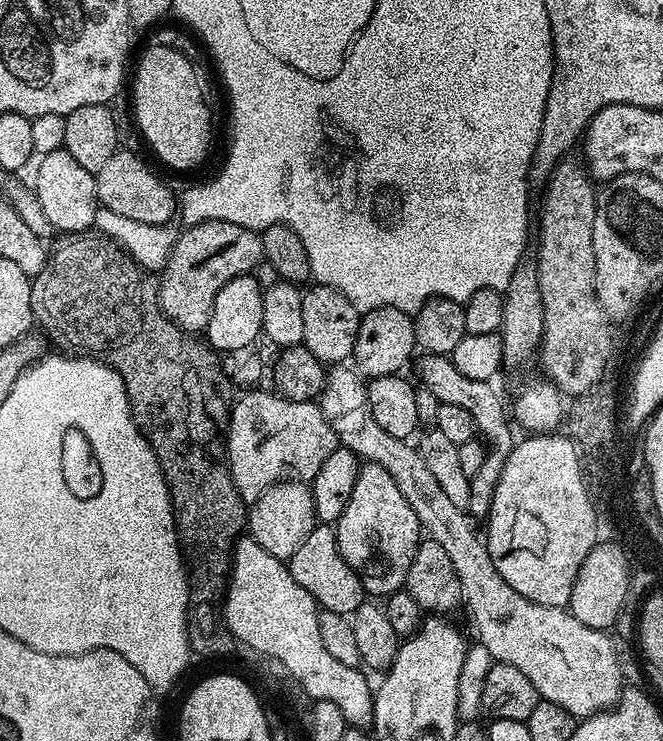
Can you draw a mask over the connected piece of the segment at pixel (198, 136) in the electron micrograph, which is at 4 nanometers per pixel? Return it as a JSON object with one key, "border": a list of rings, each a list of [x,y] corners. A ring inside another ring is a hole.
{"border":[[[155,42],[149,44],[136,64],[136,77],[130,80],[136,124],[162,163],[172,168],[196,168],[207,158],[212,144],[212,112],[204,101],[201,77],[178,50]]]}

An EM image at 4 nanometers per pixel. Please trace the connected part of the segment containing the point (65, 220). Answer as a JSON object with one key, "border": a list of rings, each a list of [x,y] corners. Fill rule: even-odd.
{"border":[[[63,148],[54,150],[50,154],[40,156],[40,165],[36,168],[36,184],[34,191],[38,202],[42,206],[42,214],[49,225],[57,228],[57,233],[67,234],[69,232],[89,231],[96,223],[96,210],[100,207],[100,199],[96,193],[96,178],[93,172],[85,170],[75,158],[70,158],[70,154]]]}

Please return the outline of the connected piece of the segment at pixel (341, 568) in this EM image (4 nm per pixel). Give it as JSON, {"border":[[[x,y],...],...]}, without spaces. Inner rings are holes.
{"border":[[[317,523],[316,527],[310,530],[306,542],[302,542],[298,550],[294,550],[294,554],[288,557],[286,563],[294,582],[298,582],[302,590],[311,594],[323,611],[351,617],[353,612],[366,603],[362,582],[356,571],[344,561],[333,525]]]}

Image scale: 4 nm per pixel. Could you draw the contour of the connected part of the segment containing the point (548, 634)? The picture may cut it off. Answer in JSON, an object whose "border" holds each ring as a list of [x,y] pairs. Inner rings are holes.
{"border":[[[352,366],[329,367],[327,369],[327,380],[324,391],[320,393],[318,403],[321,410],[324,411],[324,417],[332,423],[332,429],[334,430],[337,441],[339,441],[343,447],[349,448],[355,456],[360,457],[361,461],[369,464],[378,464],[382,466],[384,470],[390,470],[390,476],[398,482],[398,488],[402,490],[402,494],[406,494],[406,502],[410,502],[410,508],[414,510],[414,514],[418,514],[418,522],[420,523],[421,529],[426,533],[427,539],[438,542],[438,546],[442,546],[442,550],[446,550],[446,554],[450,554],[450,562],[454,562],[454,574],[458,574],[460,585],[462,586],[463,603],[465,605],[468,603],[468,608],[472,611],[472,624],[476,627],[477,634],[480,635],[477,636],[478,643],[486,646],[486,650],[490,650],[493,661],[501,664],[509,664],[510,666],[515,666],[517,670],[522,670],[522,674],[526,674],[526,678],[530,678],[530,682],[534,682],[534,690],[538,690],[540,699],[554,702],[554,706],[562,706],[562,710],[566,710],[571,716],[583,718],[593,716],[596,712],[603,713],[610,708],[615,708],[620,701],[620,694],[625,687],[625,683],[621,676],[619,660],[616,657],[618,648],[617,645],[612,645],[612,640],[608,637],[609,633],[598,628],[582,626],[582,622],[578,622],[578,618],[574,618],[567,607],[555,608],[554,606],[542,606],[538,602],[530,602],[530,598],[522,598],[522,594],[518,594],[518,590],[514,590],[514,586],[510,586],[510,582],[506,582],[506,578],[502,578],[502,574],[498,574],[498,566],[494,566],[494,562],[490,558],[487,543],[482,539],[481,533],[480,536],[476,533],[476,528],[472,525],[475,523],[470,519],[465,509],[454,506],[454,502],[450,502],[450,498],[442,490],[442,485],[434,479],[434,474],[430,474],[429,468],[426,467],[426,462],[420,457],[419,447],[412,445],[411,448],[411,443],[409,443],[408,440],[394,438],[390,434],[386,434],[386,430],[382,430],[382,426],[378,426],[378,421],[374,419],[374,413],[370,410],[370,398],[368,397],[368,386],[365,377]]]}

